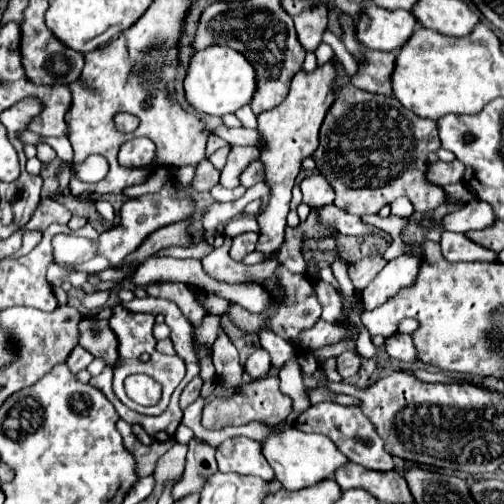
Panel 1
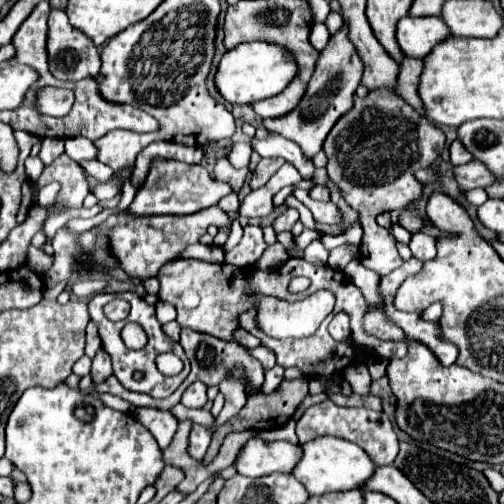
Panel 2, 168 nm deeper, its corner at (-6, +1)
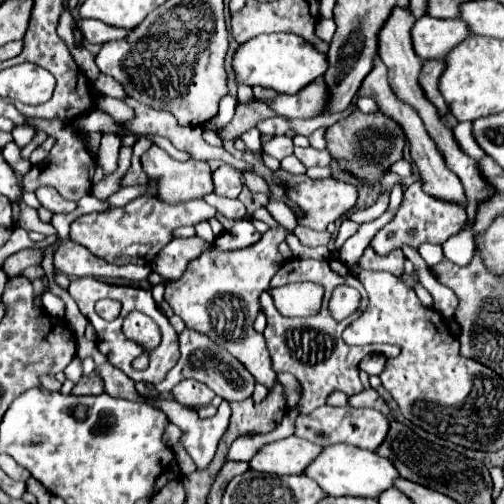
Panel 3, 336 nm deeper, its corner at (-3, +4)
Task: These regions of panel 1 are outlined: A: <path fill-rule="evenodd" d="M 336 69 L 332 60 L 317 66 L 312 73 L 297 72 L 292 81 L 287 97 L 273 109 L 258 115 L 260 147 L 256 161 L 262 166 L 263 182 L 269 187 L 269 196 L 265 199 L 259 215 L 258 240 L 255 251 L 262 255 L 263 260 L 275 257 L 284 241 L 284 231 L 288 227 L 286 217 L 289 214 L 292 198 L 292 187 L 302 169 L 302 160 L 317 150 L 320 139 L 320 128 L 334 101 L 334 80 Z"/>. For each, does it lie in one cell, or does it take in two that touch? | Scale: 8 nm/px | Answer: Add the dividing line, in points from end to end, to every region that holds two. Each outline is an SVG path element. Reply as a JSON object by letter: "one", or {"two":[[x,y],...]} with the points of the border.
{"A":"one"}

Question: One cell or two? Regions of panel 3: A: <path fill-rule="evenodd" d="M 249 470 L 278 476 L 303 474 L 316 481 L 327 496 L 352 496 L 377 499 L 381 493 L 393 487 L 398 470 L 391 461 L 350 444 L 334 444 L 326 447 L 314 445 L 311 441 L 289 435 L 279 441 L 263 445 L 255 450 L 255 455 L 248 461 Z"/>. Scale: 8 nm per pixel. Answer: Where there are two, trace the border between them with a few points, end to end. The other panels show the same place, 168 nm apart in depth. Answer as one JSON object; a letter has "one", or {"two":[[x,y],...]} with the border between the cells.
{"A":{"two":[[323,447],[319,454],[302,471],[303,473]]}}

